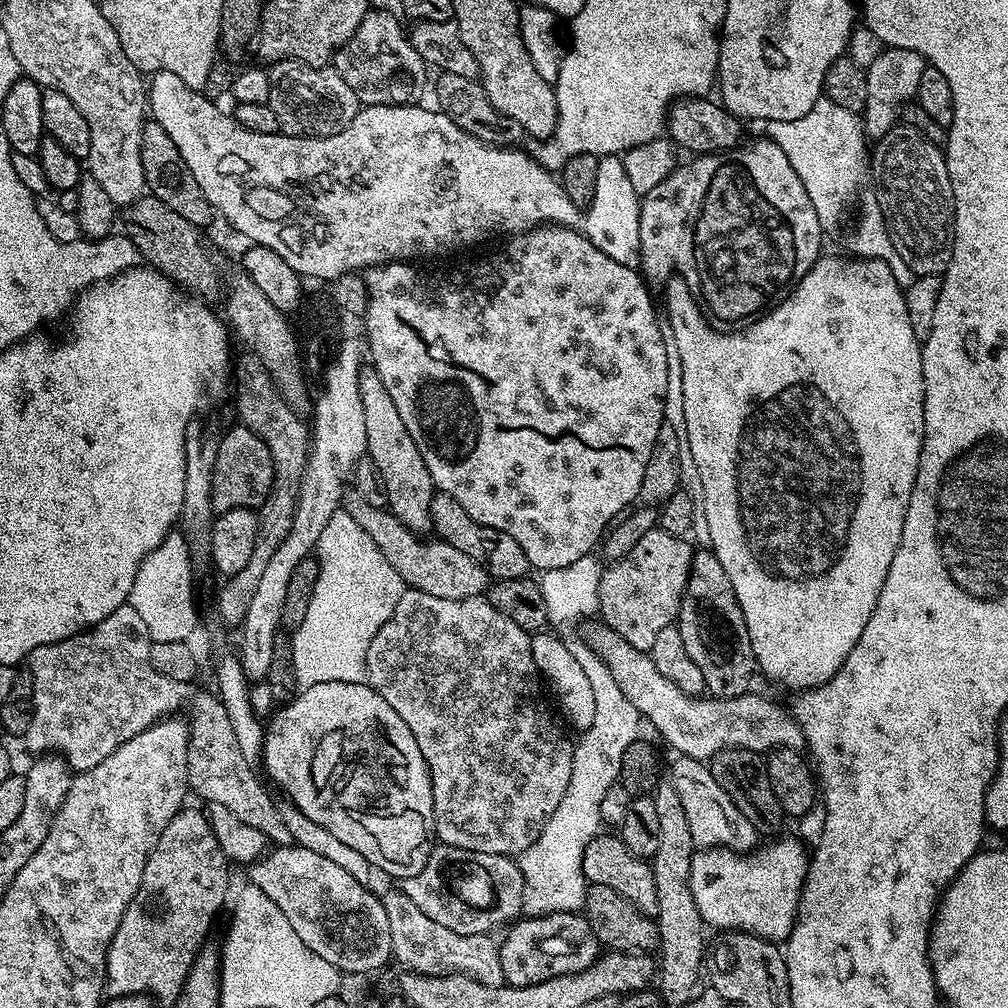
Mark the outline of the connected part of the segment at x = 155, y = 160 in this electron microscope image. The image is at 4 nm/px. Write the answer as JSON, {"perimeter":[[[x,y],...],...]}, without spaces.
{"perimeter":[[[154,122],[145,123],[144,137],[142,138],[142,174],[147,191],[156,196],[170,210],[174,210],[181,218],[186,218],[194,227],[201,230],[207,229],[206,226],[214,217],[212,203],[202,194],[202,186],[198,186],[190,166],[182,162],[182,154],[178,154],[178,146],[170,139],[170,134],[162,130]]]}

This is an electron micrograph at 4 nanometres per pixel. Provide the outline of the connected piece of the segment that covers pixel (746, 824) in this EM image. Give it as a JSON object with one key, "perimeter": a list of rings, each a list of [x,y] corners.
{"perimeter":[[[681,755],[675,759],[670,783],[674,790],[678,790],[682,810],[686,810],[686,822],[690,822],[693,845],[700,850],[726,848],[741,854],[751,853],[757,847],[758,833],[747,811],[732,799],[732,793],[722,787],[718,778],[714,778],[711,767],[705,761]]]}

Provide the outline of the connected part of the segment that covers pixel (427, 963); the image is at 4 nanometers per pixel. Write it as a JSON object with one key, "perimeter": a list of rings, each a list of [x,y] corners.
{"perimeter":[[[403,890],[383,893],[382,899],[386,910],[386,919],[390,922],[392,955],[395,963],[401,964],[401,969],[417,972],[423,976],[449,976],[457,972],[463,976],[474,978],[480,984],[494,986],[495,988],[499,988],[505,983],[505,978],[502,974],[500,945],[495,939],[492,941],[493,937],[491,935],[463,936],[446,930],[446,926],[438,926],[438,922],[433,922],[430,918],[426,918],[426,914],[422,914],[422,910],[418,910],[418,906],[414,906],[414,902],[410,902],[410,898],[406,898]]]}

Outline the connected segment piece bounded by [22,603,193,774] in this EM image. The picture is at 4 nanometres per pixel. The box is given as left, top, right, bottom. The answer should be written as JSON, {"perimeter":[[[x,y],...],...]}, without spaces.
{"perimeter":[[[126,603],[76,636],[35,648],[26,661],[34,678],[34,714],[28,733],[22,738],[32,754],[59,754],[73,773],[79,774],[110,758],[134,734],[142,734],[142,730],[160,719],[179,713],[176,711],[191,698],[193,685],[174,682],[174,678],[166,678],[166,674],[154,670],[150,662],[152,642],[138,610]]]}

